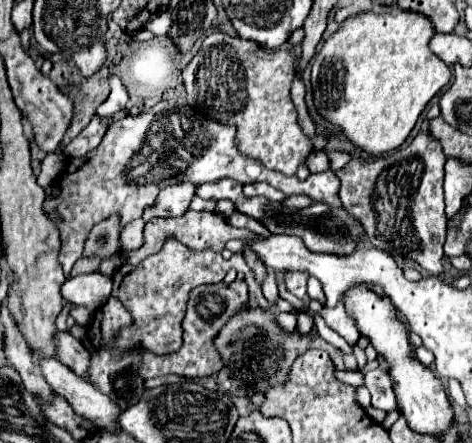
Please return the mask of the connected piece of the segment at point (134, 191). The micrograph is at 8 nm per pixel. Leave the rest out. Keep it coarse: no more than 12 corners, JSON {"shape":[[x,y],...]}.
{"shape":[[209,118],[115,120],[45,212],[69,276],[93,224],[233,178],[339,206],[333,170],[273,172]]}

